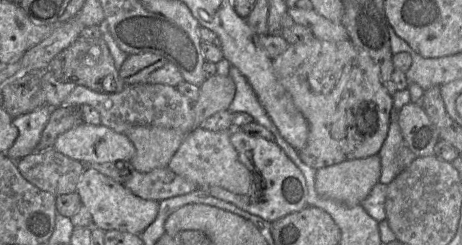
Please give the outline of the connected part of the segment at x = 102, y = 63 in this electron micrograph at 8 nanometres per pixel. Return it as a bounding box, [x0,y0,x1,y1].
[49,37,126,94]

